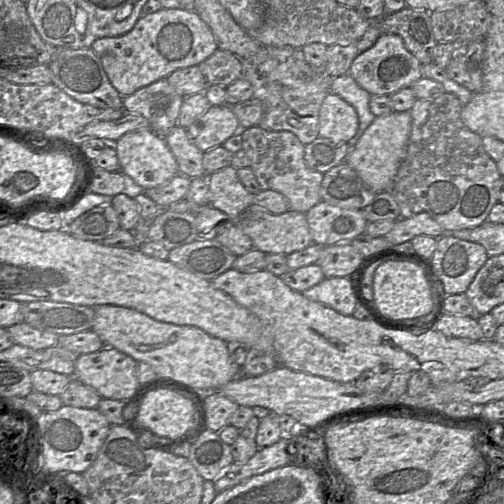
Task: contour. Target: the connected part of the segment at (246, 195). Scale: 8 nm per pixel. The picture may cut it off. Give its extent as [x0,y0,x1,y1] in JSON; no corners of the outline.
[207,167,252,219]

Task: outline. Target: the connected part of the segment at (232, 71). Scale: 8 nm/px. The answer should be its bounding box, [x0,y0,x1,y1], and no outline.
[198,48,242,87]

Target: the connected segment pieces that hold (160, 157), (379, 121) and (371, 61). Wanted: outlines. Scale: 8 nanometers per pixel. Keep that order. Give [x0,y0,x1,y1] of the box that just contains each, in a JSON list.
[[114,128,178,190],[345,111,411,193],[349,34,422,95]]

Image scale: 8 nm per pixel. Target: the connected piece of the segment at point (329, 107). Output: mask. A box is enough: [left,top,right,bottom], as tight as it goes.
[318,93,359,143]

